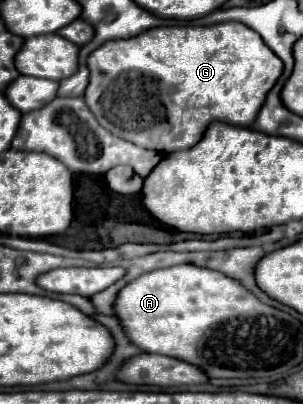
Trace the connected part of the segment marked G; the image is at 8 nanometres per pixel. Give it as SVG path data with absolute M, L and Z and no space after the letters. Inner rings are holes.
M240 22L212 26L160 26L128 40L110 40L90 54L88 68L90 84L84 100L100 126L136 146L166 154L198 144L214 120L252 126L258 116L258 106L262 106L266 94L284 72L282 60L272 50L266 50L266 44L254 34L254 30Z

